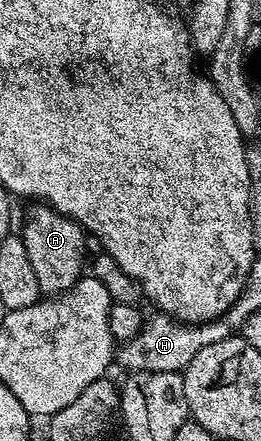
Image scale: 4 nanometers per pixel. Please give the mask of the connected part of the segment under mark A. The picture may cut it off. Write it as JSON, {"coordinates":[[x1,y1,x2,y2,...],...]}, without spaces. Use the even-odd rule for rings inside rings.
{"coordinates":[[40,201,28,211,28,216,24,219,24,231,22,230,22,238,26,245,26,254,30,256,30,265,34,265,34,273,38,276,38,285,41,292,45,296,55,297,60,294,61,291,68,291,76,280,81,278,83,269,86,267,86,259,84,263,84,238,86,238,86,232,83,227,80,226,76,220,71,219,68,215,63,215,49,207,47,203]]}

